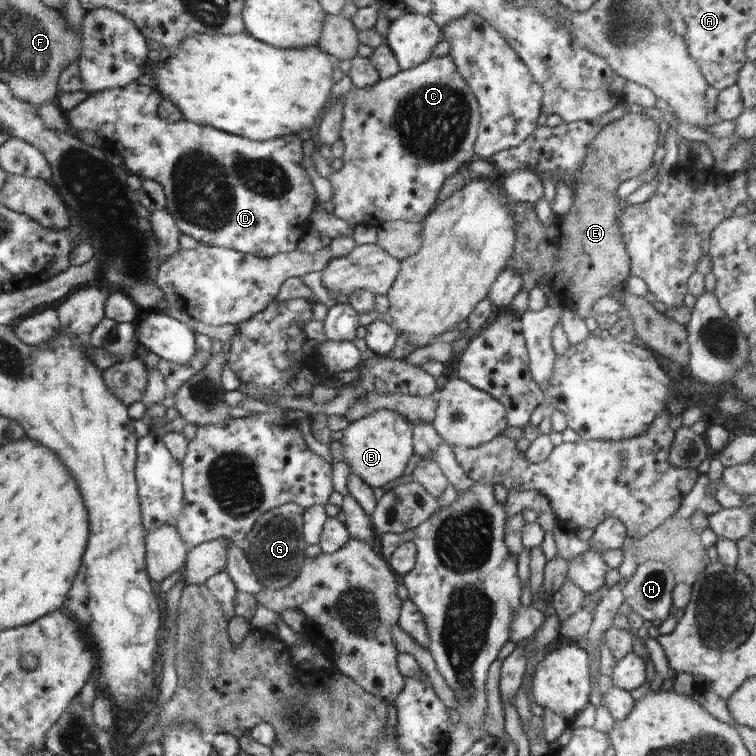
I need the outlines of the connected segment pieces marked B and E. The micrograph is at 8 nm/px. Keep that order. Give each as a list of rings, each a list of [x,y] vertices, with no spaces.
[[[381,409],[350,423],[340,442],[344,446],[344,462],[370,488],[383,488],[404,475],[413,452],[413,424],[399,413]]]
[[[628,112],[622,118],[606,124],[586,146],[584,166],[575,175],[575,182],[571,185],[570,208],[565,214],[556,215],[550,226],[544,226],[538,220],[534,205],[508,200],[509,214],[514,220],[515,248],[506,269],[515,271],[521,277],[524,291],[530,292],[541,281],[546,282],[559,298],[559,304],[584,320],[593,316],[592,307],[597,300],[621,291],[631,276],[631,259],[619,228],[619,216],[625,205],[616,191],[623,182],[641,176],[653,166],[658,136],[657,124],[646,113]]]

